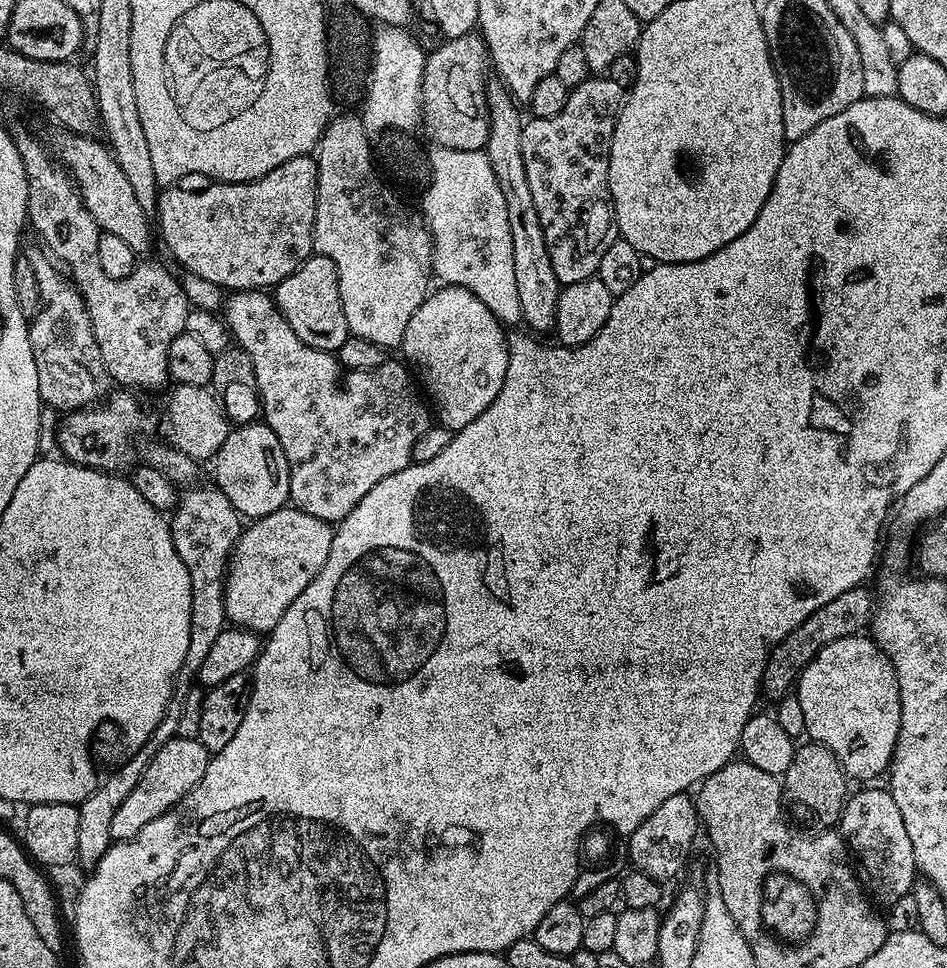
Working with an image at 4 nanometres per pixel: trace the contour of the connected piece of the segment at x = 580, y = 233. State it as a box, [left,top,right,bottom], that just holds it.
[522,57,634,285]

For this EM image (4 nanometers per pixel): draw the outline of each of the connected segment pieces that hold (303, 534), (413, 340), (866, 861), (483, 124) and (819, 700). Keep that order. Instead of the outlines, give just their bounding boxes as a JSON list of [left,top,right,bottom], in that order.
[[224,506,333,634],[399,284,508,432],[838,786,918,906],[420,31,488,152],[794,634,900,782]]

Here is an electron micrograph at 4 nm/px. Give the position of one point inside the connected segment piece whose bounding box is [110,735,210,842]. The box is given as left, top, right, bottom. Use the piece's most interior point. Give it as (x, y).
(181, 764)

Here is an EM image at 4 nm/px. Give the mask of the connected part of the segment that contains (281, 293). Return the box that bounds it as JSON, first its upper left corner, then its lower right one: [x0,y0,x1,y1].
[274,254,349,353]

